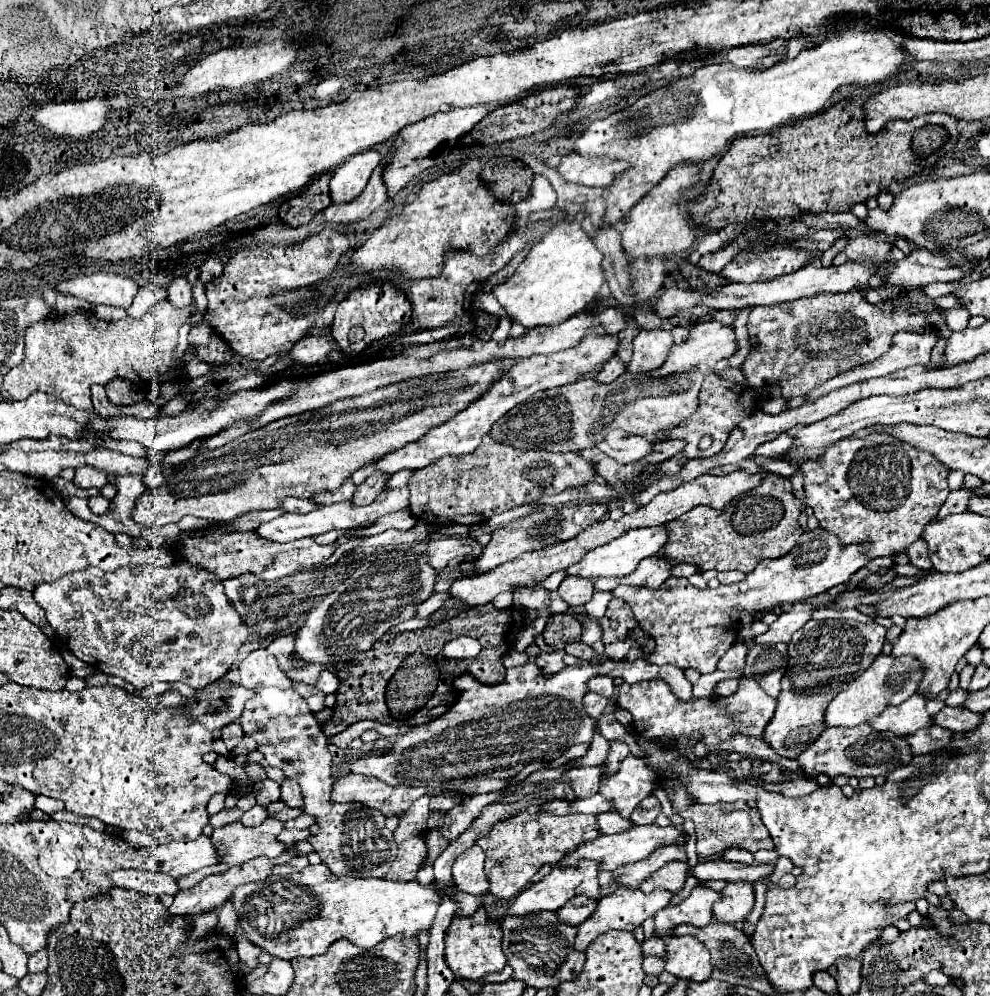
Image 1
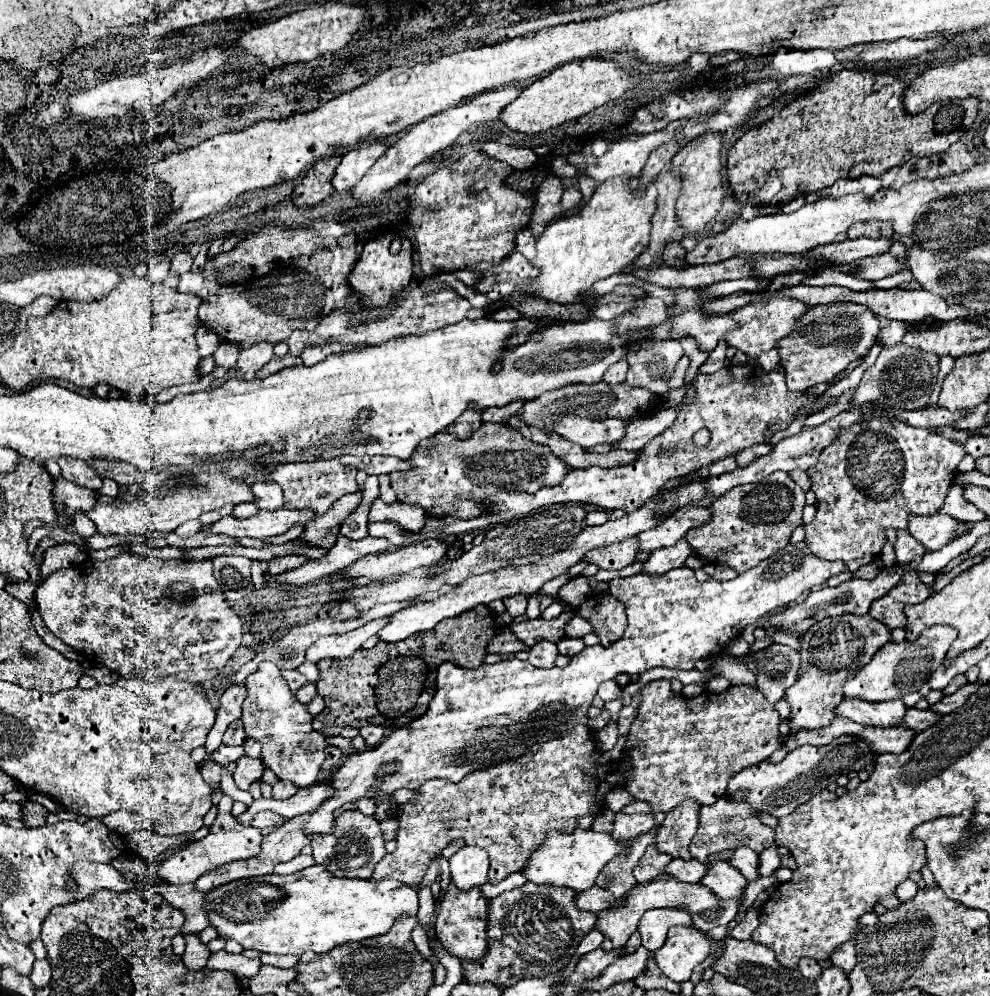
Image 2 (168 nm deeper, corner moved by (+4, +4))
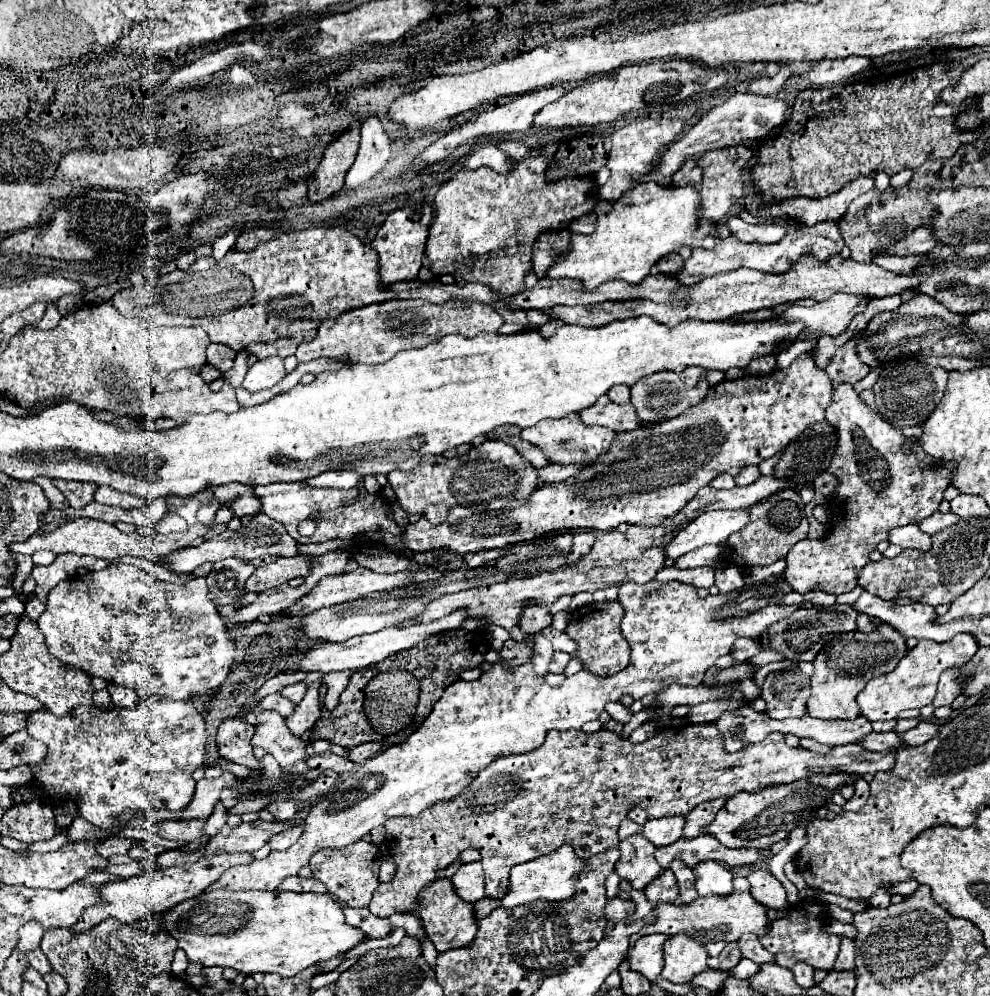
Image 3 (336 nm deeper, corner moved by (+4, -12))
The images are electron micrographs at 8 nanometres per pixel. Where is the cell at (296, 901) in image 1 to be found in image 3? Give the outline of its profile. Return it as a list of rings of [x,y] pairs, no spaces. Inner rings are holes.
[[[239,890],[239,892],[205,892],[193,900],[185,900],[185,904],[177,904],[177,908],[169,910],[161,918],[163,928],[173,932],[179,942],[179,948],[187,952],[189,962],[201,962],[203,966],[231,966],[245,974],[255,972],[275,972],[283,978],[295,976],[311,964],[331,960],[335,956],[345,954],[349,948],[363,942],[367,936],[361,928],[349,926],[343,922],[343,904],[329,892],[255,892],[255,890]]]

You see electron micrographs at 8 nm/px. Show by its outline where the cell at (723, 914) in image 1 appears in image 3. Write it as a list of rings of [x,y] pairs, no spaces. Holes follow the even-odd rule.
[[[705,860],[693,872],[699,896],[709,896],[709,894],[729,896],[733,892],[733,874],[725,866]]]

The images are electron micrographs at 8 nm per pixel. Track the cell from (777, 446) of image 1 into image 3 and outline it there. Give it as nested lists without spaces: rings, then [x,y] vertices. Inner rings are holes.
[[[749,466],[749,468],[745,468],[745,470],[739,472],[739,476],[735,478],[735,482],[737,482],[737,486],[747,486],[747,484],[753,484],[759,476],[761,476],[759,468],[757,466]]]

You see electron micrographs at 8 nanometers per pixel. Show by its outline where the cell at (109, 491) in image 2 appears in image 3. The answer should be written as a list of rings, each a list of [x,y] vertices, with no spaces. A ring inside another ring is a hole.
[[[101,485],[94,494],[95,501],[107,504],[107,506],[119,506],[119,508],[125,508],[125,510],[131,510],[131,508],[139,508],[139,506],[145,506],[147,500],[145,498],[137,498],[133,494],[125,494],[125,492],[117,492],[115,488],[109,488],[107,485]]]

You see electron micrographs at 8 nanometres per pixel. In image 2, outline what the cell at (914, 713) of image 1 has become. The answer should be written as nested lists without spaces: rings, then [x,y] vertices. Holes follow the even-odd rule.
[[[843,698],[837,708],[833,708],[835,716],[845,716],[853,722],[859,724],[869,724],[869,726],[895,726],[903,716],[905,716],[905,704],[901,700],[891,700],[891,702],[877,702],[869,704],[859,698]]]

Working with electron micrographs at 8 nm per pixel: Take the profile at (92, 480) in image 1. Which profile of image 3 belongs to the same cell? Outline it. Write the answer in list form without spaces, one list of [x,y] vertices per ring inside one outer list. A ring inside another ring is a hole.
[[[53,480],[53,484],[67,496],[71,508],[85,508],[93,502],[97,484],[89,482],[71,482],[71,480]]]

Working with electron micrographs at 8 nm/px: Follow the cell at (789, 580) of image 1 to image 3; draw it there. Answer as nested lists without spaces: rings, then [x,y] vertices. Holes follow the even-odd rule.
[[[771,576],[771,578],[763,580],[763,582],[747,584],[747,586],[743,586],[741,590],[733,590],[733,592],[729,592],[729,594],[715,594],[715,596],[709,594],[707,598],[699,598],[693,586],[683,584],[683,582],[679,582],[679,580],[673,580],[673,582],[647,582],[647,584],[641,584],[641,586],[639,586],[639,584],[631,584],[631,582],[629,582],[629,584],[621,584],[621,586],[619,586],[619,602],[621,602],[621,606],[623,606],[621,632],[623,632],[623,638],[625,638],[625,640],[629,642],[629,646],[631,646],[631,660],[629,660],[629,664],[627,664],[625,670],[621,670],[621,672],[617,672],[617,674],[613,674],[613,676],[597,676],[597,674],[591,674],[589,670],[581,670],[581,672],[577,672],[577,674],[565,678],[565,682],[563,682],[561,686],[551,688],[551,686],[545,682],[545,678],[539,678],[539,676],[533,672],[533,664],[531,664],[531,662],[517,666],[515,672],[509,672],[509,670],[505,670],[503,666],[493,664],[489,670],[485,670],[485,672],[483,672],[477,680],[473,680],[473,682],[457,680],[457,682],[449,684],[449,686],[445,688],[443,696],[441,696],[441,698],[437,700],[437,704],[433,706],[431,714],[425,718],[425,722],[423,722],[423,724],[421,724],[421,726],[419,726],[419,728],[417,728],[405,742],[395,744],[395,746],[389,746],[387,750],[379,752],[375,758],[367,760],[363,766],[355,768],[351,774],[343,776],[343,778],[339,780],[335,792],[333,792],[331,796],[327,796],[325,800],[321,800],[319,804],[313,806],[313,810],[307,814],[307,818],[305,818],[305,822],[303,822],[303,834],[301,834],[301,838],[299,838],[291,848],[287,848],[287,850],[283,850],[283,852],[271,852],[267,858],[263,858],[263,860],[255,860],[255,862],[251,862],[249,866],[233,866],[233,868],[229,868],[229,872],[225,872],[217,882],[213,882],[207,890],[275,890],[287,876],[295,876],[303,866],[307,866],[307,864],[309,864],[309,858],[311,858],[315,852],[319,852],[321,848],[345,848],[345,846],[355,844],[357,840],[361,840],[361,838],[363,838],[365,834],[369,834],[375,826],[385,824],[387,818],[393,818],[393,816],[417,816],[419,812],[423,812],[425,808],[429,808],[429,806],[431,806],[433,802],[437,802],[437,800],[451,800],[451,798],[457,798],[457,796],[459,796],[459,794],[461,794],[461,792],[463,792],[463,790],[477,778],[477,774],[479,774],[483,768],[487,768],[493,760],[497,760],[497,758],[501,758],[501,756],[533,752],[535,748],[541,746],[541,740],[545,740],[545,736],[547,736],[547,732],[549,732],[551,728],[555,728],[555,730],[569,730],[569,728],[579,730],[585,722],[599,718],[599,714],[603,712],[605,702],[619,700],[623,694],[629,694],[631,698],[639,700],[639,698],[643,698],[645,694],[653,694],[653,692],[657,692],[657,688],[665,688],[665,686],[669,686],[669,684],[699,686],[699,684],[703,682],[703,674],[705,674],[705,670],[711,668],[719,656],[729,654],[729,650],[731,650],[731,646],[735,644],[737,638],[743,638],[743,636],[745,636],[745,638],[759,638],[761,634],[765,634],[765,632],[769,630],[771,624],[775,624],[777,620],[783,620],[783,618],[791,616],[791,612],[797,610],[797,606],[781,606],[781,598],[783,598],[785,594],[789,594],[789,592],[793,592],[793,588],[789,588],[789,582],[785,582],[783,576]]]

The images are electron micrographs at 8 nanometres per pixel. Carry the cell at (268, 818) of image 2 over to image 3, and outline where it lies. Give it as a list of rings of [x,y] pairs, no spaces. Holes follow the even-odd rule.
[[[299,824],[297,828],[291,828],[291,830],[285,830],[285,832],[279,832],[275,836],[271,836],[271,840],[267,842],[271,846],[271,850],[285,850],[293,844],[293,840],[297,840],[303,832],[303,826]]]

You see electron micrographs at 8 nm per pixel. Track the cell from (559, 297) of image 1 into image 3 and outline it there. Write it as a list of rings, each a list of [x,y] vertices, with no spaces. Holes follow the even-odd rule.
[[[655,182],[637,184],[623,192],[617,202],[597,202],[597,224],[593,234],[571,234],[571,248],[557,254],[547,270],[551,278],[575,278],[581,282],[581,292],[593,292],[607,280],[625,280],[629,284],[641,282],[651,268],[669,252],[681,246],[713,248],[713,236],[695,238],[693,230],[699,226],[697,218],[699,192],[695,188],[669,188]]]

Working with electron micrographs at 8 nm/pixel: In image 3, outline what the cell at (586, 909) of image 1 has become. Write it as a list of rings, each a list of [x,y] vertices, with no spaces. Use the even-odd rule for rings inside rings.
[[[611,898],[607,900],[607,906],[605,906],[605,920],[611,922],[611,924],[617,924],[617,922],[623,922],[631,912],[635,910],[633,902],[631,900],[623,900],[623,898]]]

